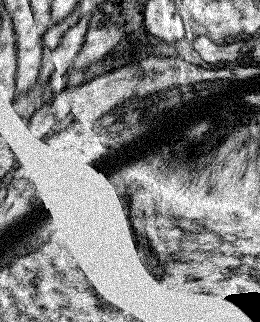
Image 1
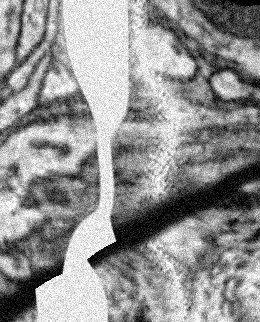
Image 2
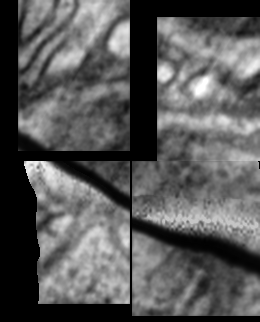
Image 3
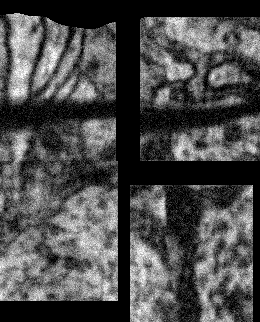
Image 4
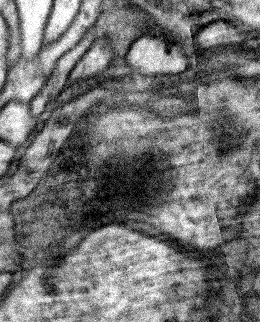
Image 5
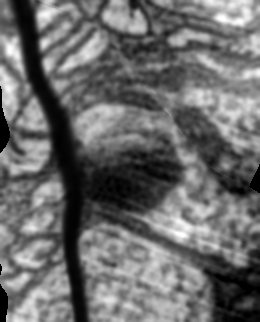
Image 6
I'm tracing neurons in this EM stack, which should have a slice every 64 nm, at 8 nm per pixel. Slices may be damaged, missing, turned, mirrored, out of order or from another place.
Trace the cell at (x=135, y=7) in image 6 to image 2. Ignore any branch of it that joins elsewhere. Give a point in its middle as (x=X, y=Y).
(x=159, y=49)

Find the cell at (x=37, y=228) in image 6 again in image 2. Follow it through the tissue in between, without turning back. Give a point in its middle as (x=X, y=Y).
(x=18, y=267)

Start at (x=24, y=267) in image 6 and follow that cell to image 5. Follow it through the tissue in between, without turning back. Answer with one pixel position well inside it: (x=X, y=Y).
(x=5, y=257)

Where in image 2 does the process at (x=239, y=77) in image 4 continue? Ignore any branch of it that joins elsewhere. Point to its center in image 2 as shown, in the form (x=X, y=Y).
(x=229, y=85)

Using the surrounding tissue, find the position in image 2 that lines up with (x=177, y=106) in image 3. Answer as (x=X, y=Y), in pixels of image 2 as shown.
(x=207, y=99)

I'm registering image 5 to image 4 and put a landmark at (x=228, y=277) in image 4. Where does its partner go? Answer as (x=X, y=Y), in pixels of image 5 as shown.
(x=241, y=280)

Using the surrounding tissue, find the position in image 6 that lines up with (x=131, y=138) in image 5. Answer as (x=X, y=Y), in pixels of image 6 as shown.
(x=109, y=135)

